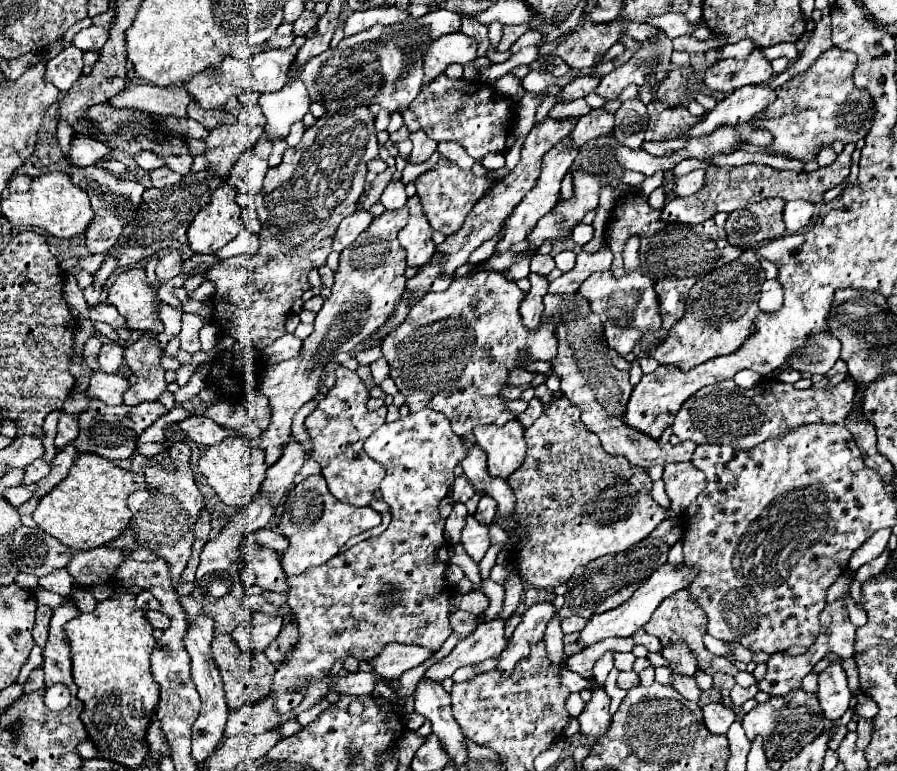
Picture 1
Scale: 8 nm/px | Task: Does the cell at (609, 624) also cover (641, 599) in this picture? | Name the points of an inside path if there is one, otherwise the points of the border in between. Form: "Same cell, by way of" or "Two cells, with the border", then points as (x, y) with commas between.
Same cell, by way of (612, 625)

